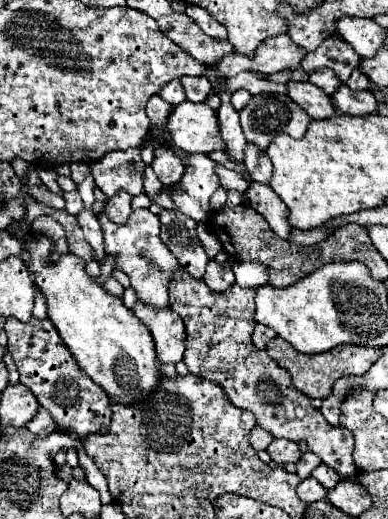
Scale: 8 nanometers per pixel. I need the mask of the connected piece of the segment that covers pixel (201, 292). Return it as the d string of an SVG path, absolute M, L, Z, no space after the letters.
M179 274L179 282L171 286L171 308L183 318L187 328L187 350L183 362L191 374L219 384L231 404L241 410L251 410L257 424L275 438L287 438L293 442L305 440L309 450L327 466L337 470L341 478L355 478L359 470L353 462L355 438L351 430L327 424L323 414L311 406L311 398L293 386L291 374L251 342L255 328L253 296L253 288L241 288L235 284L227 294L215 294L203 280L195 280L191 274Z

